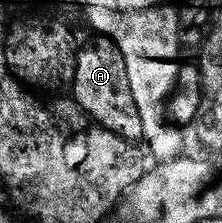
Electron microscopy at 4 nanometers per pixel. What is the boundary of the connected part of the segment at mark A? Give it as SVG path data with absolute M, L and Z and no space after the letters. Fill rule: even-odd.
M91 35L77 45L75 71L71 82L72 100L107 131L134 143L142 140L143 124L136 111L135 100L131 97L131 84L128 83L127 67L119 47L108 36Z

